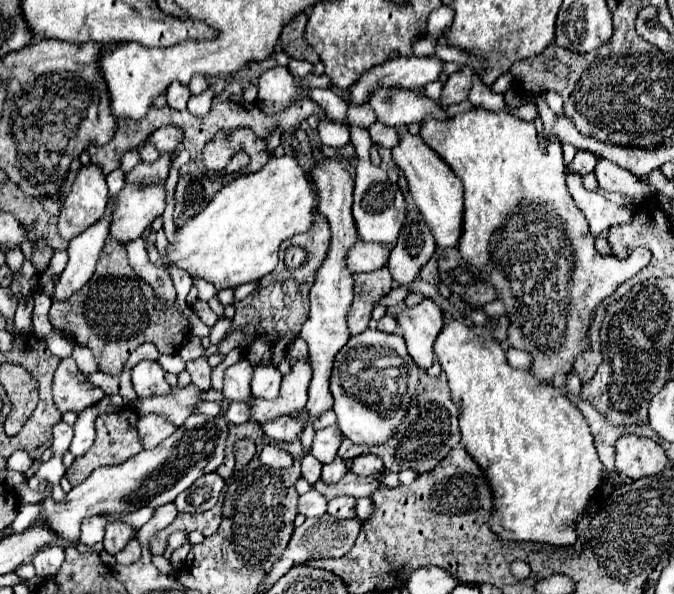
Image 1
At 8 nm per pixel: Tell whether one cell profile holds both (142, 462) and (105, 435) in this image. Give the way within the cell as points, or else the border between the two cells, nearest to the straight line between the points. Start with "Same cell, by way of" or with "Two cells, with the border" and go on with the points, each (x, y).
Two cells, with the border (73, 487), (84, 482), (96, 468), (124, 463), (143, 449)

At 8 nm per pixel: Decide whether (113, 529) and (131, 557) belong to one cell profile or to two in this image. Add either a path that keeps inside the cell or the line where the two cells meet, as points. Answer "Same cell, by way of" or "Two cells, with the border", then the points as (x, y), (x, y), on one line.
Two cells, with the border (115, 556), (116, 554), (118, 554), (118, 552), (121, 552), (126, 547), (126, 544), (130, 540), (136, 538)

